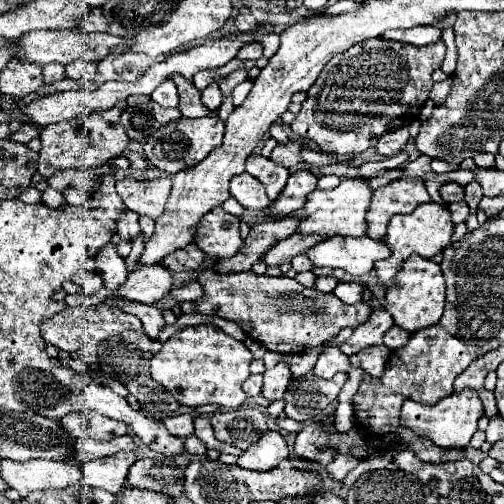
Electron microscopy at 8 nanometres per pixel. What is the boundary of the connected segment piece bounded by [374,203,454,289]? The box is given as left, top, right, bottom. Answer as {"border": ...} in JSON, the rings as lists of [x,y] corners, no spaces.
{"border":[[[424,203],[420,205],[414,213],[410,215],[394,215],[388,223],[388,233],[384,243],[390,247],[392,255],[384,261],[374,263],[374,271],[378,279],[384,283],[384,287],[392,287],[396,281],[398,271],[402,269],[402,263],[410,255],[420,255],[420,257],[434,257],[436,253],[442,253],[450,245],[450,237],[454,233],[454,225],[450,221],[450,211],[444,209],[438,203]]]}

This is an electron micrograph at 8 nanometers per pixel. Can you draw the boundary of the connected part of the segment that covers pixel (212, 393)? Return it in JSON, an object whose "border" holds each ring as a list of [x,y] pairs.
{"border":[[[198,325],[186,327],[172,335],[164,347],[152,357],[152,379],[166,387],[182,405],[198,407],[198,405],[218,405],[226,409],[236,409],[246,401],[246,393],[242,383],[250,377],[252,363],[250,349],[226,335],[216,325]]]}

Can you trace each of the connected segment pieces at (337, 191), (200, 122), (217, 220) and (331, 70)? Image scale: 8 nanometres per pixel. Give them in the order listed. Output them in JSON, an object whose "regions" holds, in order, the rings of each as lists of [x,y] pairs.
{"regions":[[[[344,179],[338,187],[330,191],[312,191],[308,195],[306,205],[292,213],[292,217],[300,217],[300,223],[296,227],[296,235],[322,235],[322,237],[332,237],[332,235],[350,235],[350,237],[364,237],[366,235],[366,209],[370,205],[370,195],[372,189],[362,183],[360,179]]],[[[208,115],[208,117],[200,117],[200,119],[180,117],[176,121],[170,121],[168,125],[162,125],[144,143],[144,157],[148,159],[150,165],[174,175],[182,169],[188,169],[188,167],[200,163],[212,149],[222,145],[222,137],[224,137],[224,121],[218,115]]],[[[216,207],[202,217],[194,243],[210,257],[232,257],[242,247],[238,227],[240,227],[238,217]]],[[[382,37],[352,45],[322,69],[290,127],[298,137],[314,141],[324,153],[362,153],[372,147],[374,137],[408,125],[420,115],[434,83],[432,71],[440,69],[444,55],[446,45],[442,39],[424,47]]]]}

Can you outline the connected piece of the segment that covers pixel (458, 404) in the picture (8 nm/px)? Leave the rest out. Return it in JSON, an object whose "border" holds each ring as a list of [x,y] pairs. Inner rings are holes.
{"border":[[[464,389],[460,393],[452,393],[444,399],[440,399],[436,405],[424,405],[414,399],[406,399],[402,405],[402,411],[400,411],[400,423],[406,425],[408,429],[412,429],[416,435],[434,441],[438,447],[462,449],[468,445],[470,437],[474,435],[478,417],[482,413],[484,413],[484,409],[482,409],[482,401],[478,399],[478,395],[472,393],[472,389]]]}

